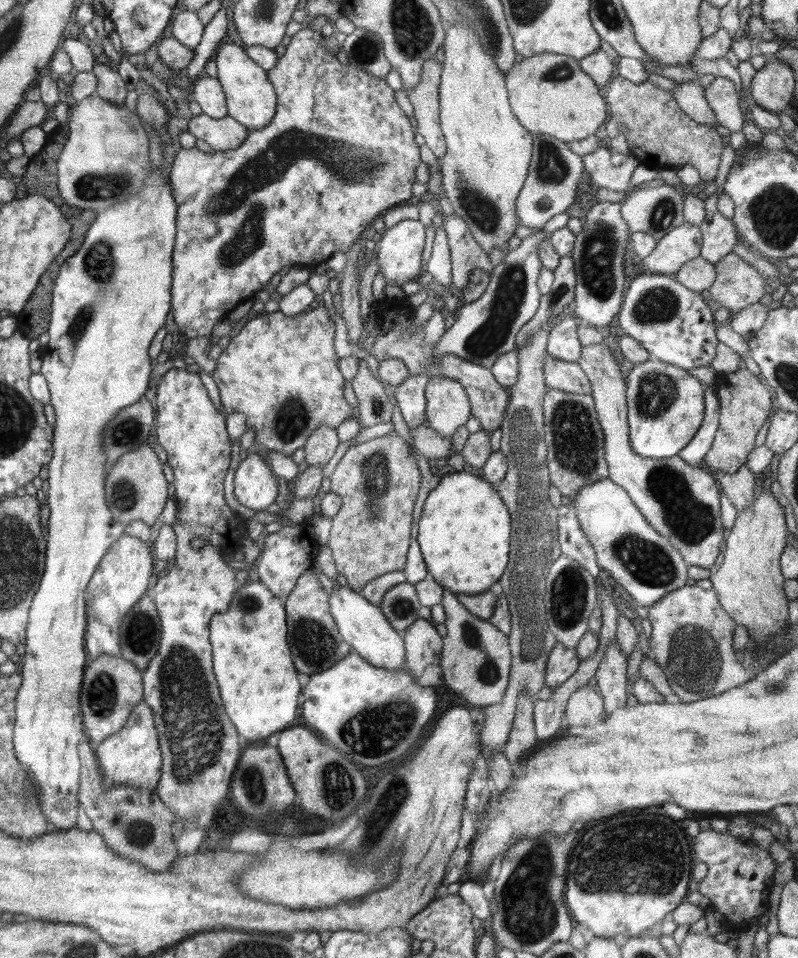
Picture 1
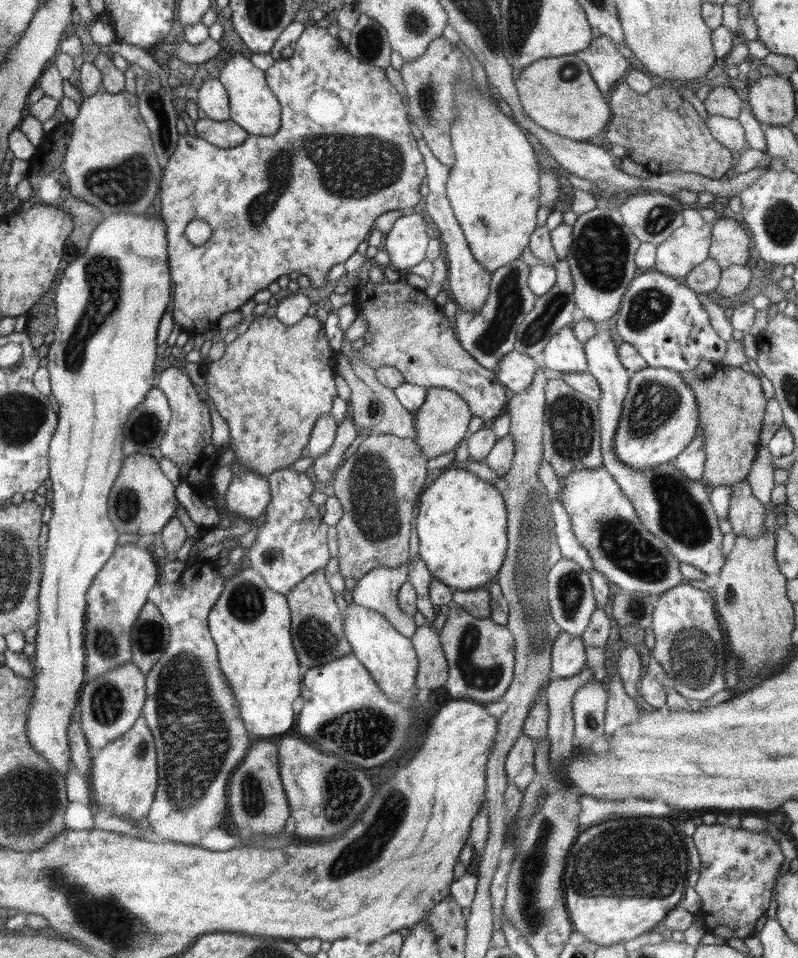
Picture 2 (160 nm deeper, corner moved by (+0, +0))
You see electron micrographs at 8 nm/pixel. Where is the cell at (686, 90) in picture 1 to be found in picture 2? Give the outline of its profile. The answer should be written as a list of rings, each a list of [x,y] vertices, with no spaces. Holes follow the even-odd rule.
[[[708,114],[705,122],[712,136],[737,157],[746,150],[746,135],[738,119]]]

